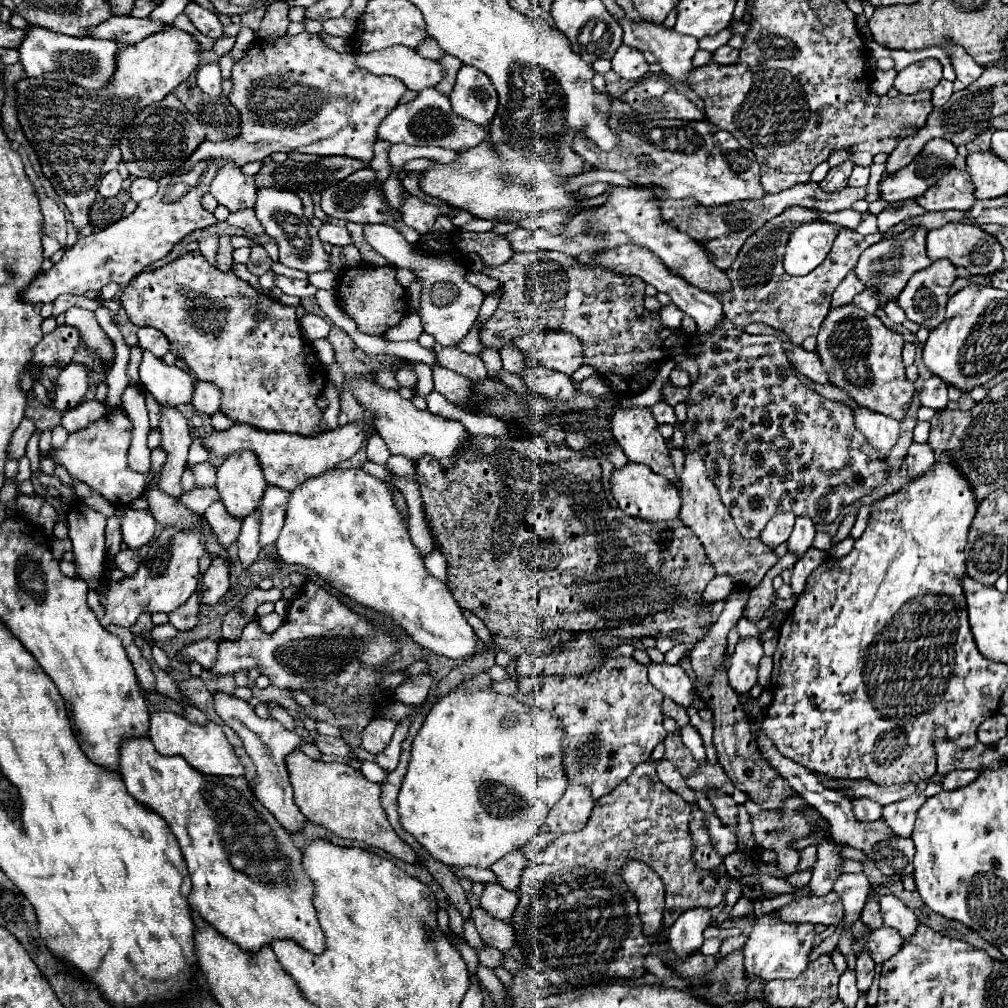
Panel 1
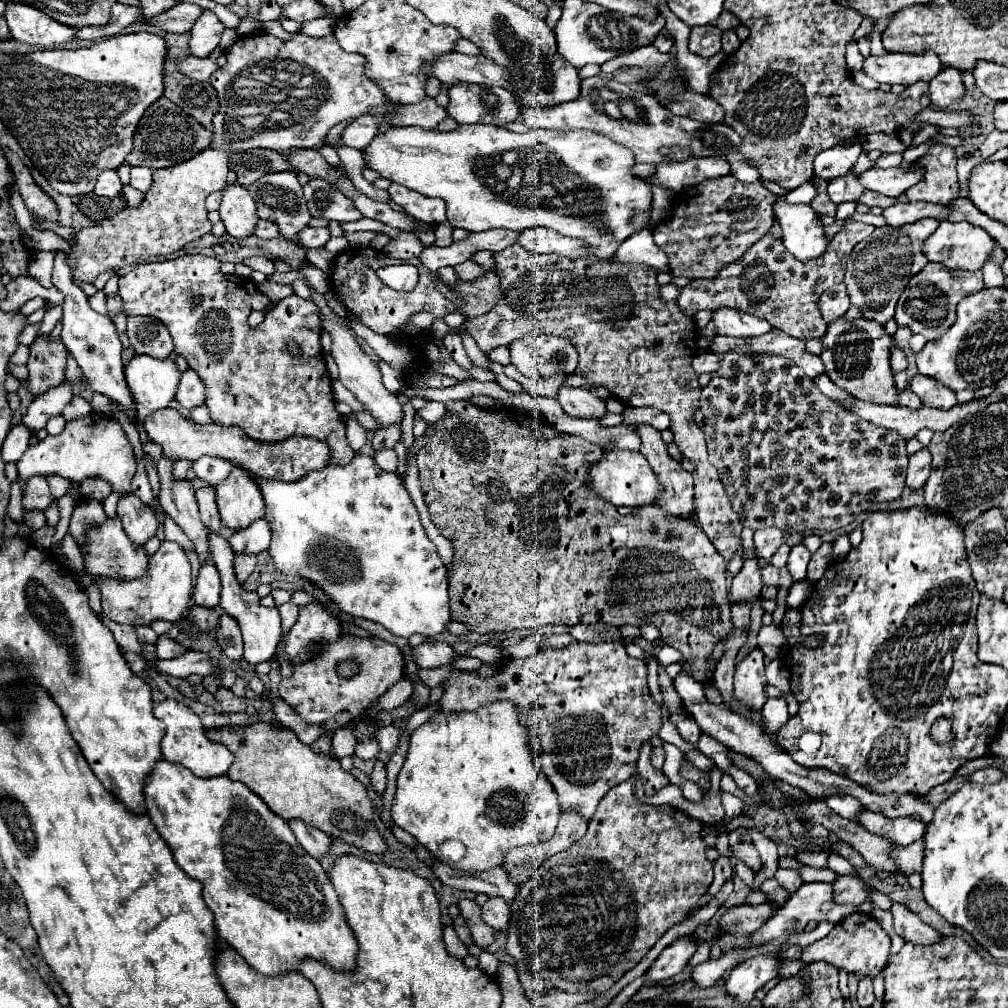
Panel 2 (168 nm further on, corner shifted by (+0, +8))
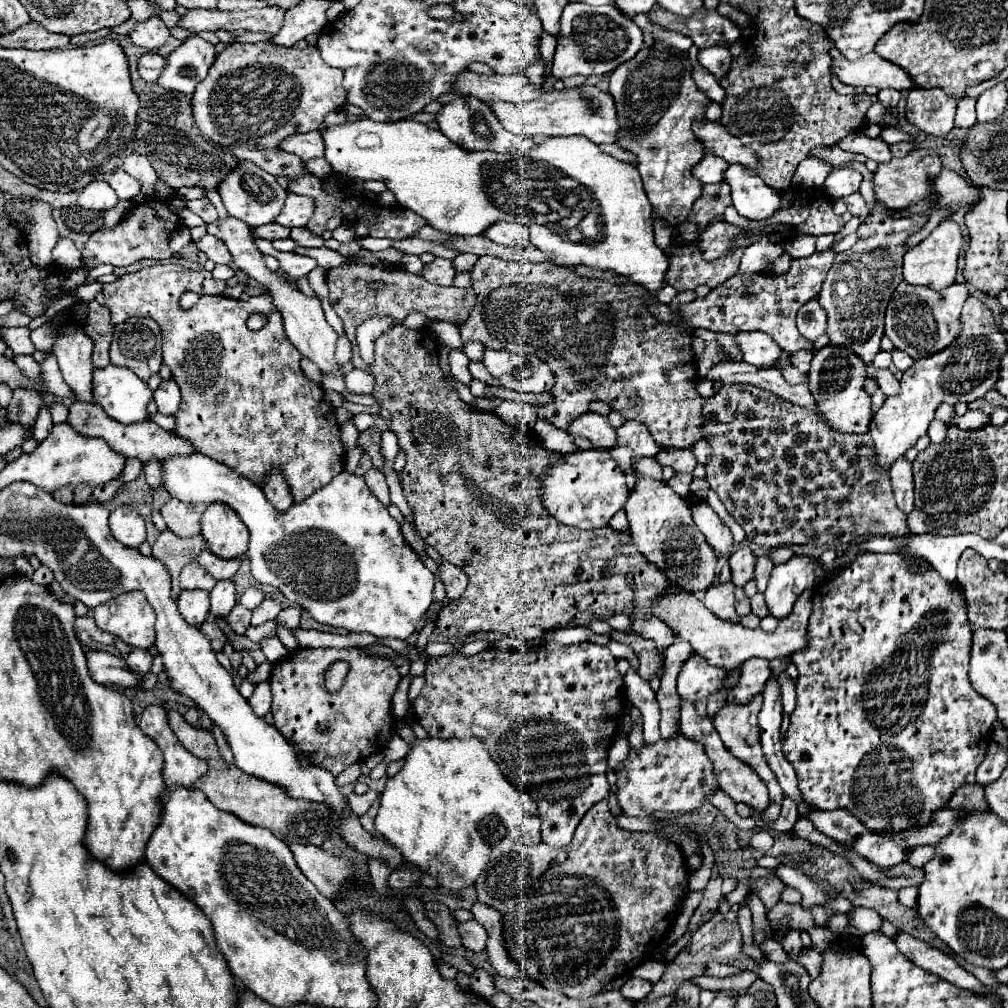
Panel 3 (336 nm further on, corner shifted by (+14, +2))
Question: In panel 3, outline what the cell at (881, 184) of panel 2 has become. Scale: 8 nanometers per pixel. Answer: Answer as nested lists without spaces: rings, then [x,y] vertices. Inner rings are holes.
[[[837,168],[833,170],[827,180],[825,180],[825,190],[833,196],[833,198],[843,198],[849,196],[853,192],[859,190],[863,176],[857,170],[851,168]]]

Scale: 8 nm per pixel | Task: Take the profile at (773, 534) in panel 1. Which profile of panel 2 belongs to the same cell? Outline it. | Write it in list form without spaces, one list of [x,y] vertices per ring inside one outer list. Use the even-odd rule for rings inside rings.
[[[769,526],[767,530],[757,530],[755,532],[755,554],[769,560],[783,542],[785,542],[785,534],[777,526]]]

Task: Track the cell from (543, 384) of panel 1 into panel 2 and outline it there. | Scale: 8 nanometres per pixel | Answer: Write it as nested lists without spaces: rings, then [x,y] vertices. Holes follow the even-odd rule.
[[[559,386],[557,390],[557,402],[569,416],[577,418],[601,418],[605,416],[605,402],[597,396],[593,396],[587,388],[571,388],[571,386]]]

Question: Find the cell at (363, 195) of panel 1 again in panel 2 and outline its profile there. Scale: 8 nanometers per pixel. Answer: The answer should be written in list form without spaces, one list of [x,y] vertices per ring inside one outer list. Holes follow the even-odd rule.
[[[319,178],[309,180],[303,186],[303,192],[311,216],[323,216],[337,222],[355,222],[363,218],[355,204],[341,190],[335,190],[331,182],[319,182]]]

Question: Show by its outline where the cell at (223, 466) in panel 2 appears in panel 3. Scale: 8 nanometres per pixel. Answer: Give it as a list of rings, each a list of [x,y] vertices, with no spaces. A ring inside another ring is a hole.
[[[203,454],[173,456],[161,462],[161,470],[161,484],[171,498],[195,504],[221,502],[233,508],[251,534],[247,556],[251,560],[251,574],[255,580],[277,588],[291,604],[307,610],[317,622],[345,628],[349,632],[369,632],[373,636],[407,640],[413,634],[417,620],[431,606],[435,576],[405,542],[399,524],[369,492],[361,476],[341,472],[313,496],[293,504],[285,514],[277,514],[259,486],[253,486],[247,478]]]

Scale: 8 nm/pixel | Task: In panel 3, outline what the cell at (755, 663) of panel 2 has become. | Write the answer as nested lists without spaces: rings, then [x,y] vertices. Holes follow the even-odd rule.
[[[755,696],[749,704],[743,704],[743,706],[741,704],[727,704],[723,710],[717,712],[713,722],[715,722],[715,728],[717,728],[725,748],[735,758],[745,762],[747,766],[751,766],[759,774],[759,778],[769,786],[769,794],[771,794],[773,802],[781,802],[783,800],[781,786],[777,784],[777,778],[773,776],[771,768],[765,764],[765,754],[761,752],[761,734],[759,734],[759,728],[757,728],[757,714],[761,712],[761,702],[763,702],[763,696]]]

